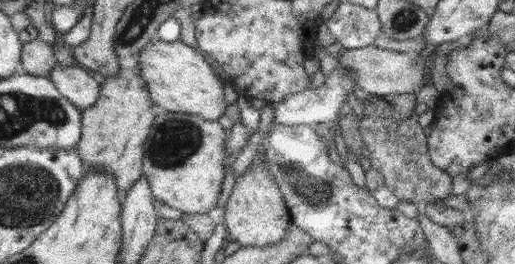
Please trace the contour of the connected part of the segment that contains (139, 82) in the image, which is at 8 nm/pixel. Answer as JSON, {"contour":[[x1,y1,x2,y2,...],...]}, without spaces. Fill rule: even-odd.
{"contour":[[136,65,131,68,122,67,119,70,118,74,112,75,111,77,105,77,105,82,100,84,100,98,98,98,98,102,94,104,94,106,90,106,90,108,86,108,86,110,82,111,81,118,81,139,77,142,77,153,79,157,87,164,87,172,90,169,100,169,101,171,106,171,110,173,116,181,118,190,119,190,119,200,122,202,123,196,132,188,132,185,142,176,143,174,143,158,144,158,144,143,146,142,147,136,149,135,151,126,154,122,155,114,152,111,152,100,150,96,148,96,148,90,146,81,142,78,141,70,139,66]]}

